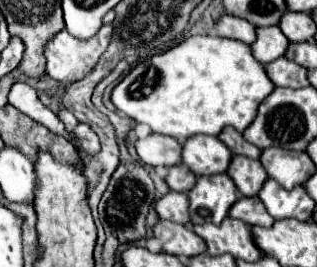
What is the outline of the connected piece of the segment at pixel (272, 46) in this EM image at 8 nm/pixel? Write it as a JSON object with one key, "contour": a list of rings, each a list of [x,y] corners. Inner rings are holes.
{"contour":[[[270,25],[270,27],[258,27],[256,29],[256,41],[250,47],[252,47],[254,59],[258,63],[266,65],[266,63],[282,57],[286,47],[288,47],[288,43],[290,41],[284,37],[280,27],[278,25]]]}

